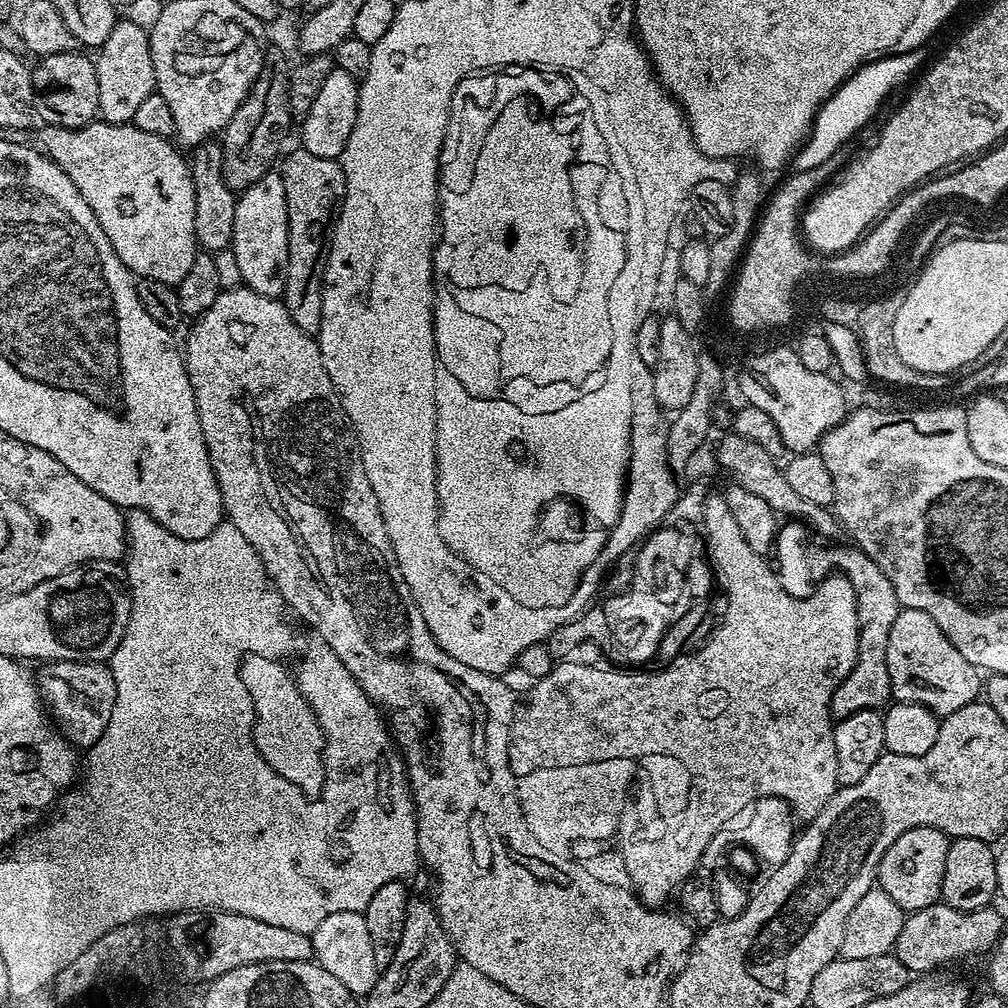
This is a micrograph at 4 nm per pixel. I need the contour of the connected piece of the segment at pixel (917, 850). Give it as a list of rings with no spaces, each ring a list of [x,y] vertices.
[[[918,826],[914,830],[906,830],[902,838],[898,838],[882,854],[882,862],[876,871],[876,884],[905,913],[917,912],[926,906],[937,903],[940,900],[942,890],[942,874],[946,870],[946,854],[950,837],[942,830],[930,826]]]

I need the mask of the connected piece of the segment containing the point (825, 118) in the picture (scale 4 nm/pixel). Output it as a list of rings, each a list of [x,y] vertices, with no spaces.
[[[918,47],[912,49],[911,52],[897,52],[873,58],[864,67],[857,68],[856,73],[820,107],[820,113],[812,124],[808,139],[800,145],[790,161],[791,167],[797,172],[814,170],[814,166],[822,166],[822,162],[826,162],[826,158],[830,158],[834,150],[844,148],[851,136],[858,135],[871,122],[872,115],[883,106],[884,99],[911,72],[919,73],[925,67],[924,51],[923,47]]]

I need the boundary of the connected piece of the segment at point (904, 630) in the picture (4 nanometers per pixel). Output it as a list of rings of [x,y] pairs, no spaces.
[[[905,608],[894,618],[894,627],[890,630],[890,642],[886,646],[886,670],[890,674],[892,696],[899,702],[914,702],[926,706],[935,716],[945,717],[954,714],[954,710],[962,710],[962,706],[977,703],[982,692],[982,676],[978,669],[958,650],[954,650],[954,642],[946,638],[946,634],[930,618],[930,614],[922,614],[922,610]]]

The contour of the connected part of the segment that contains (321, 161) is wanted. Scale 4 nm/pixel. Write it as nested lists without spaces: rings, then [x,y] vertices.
[[[296,146],[296,149],[283,157],[278,171],[282,182],[286,186],[286,210],[288,211],[288,265],[286,266],[286,286],[282,297],[290,318],[302,331],[309,334],[319,333],[322,326],[322,290],[324,289],[324,267],[328,257],[328,245],[334,217],[338,211],[338,205],[344,200],[346,190],[346,178],[344,167],[339,160],[330,158],[318,158],[318,154],[310,154],[304,147]]]

